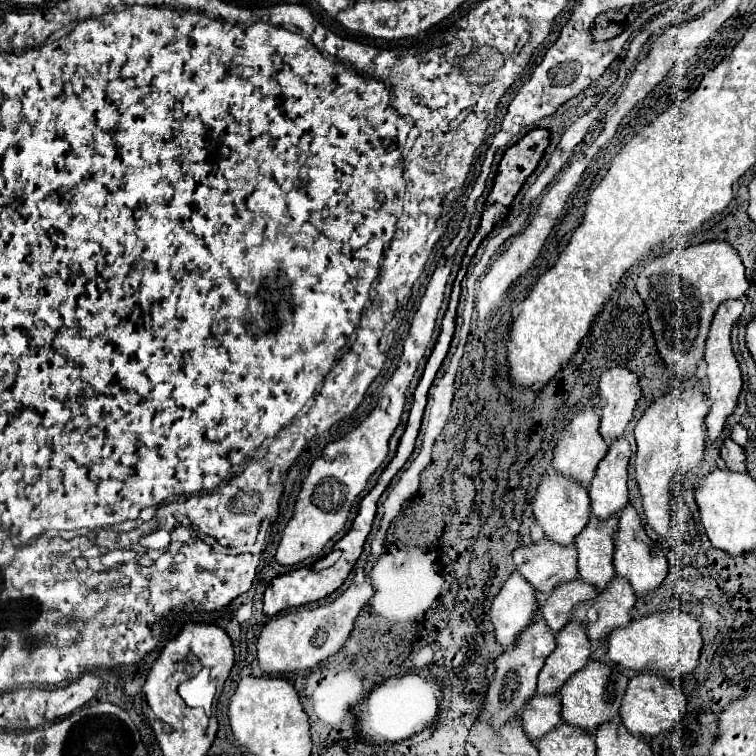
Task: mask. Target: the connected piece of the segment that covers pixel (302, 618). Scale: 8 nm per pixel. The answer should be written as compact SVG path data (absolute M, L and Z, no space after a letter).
M356 571L350 587L334 599L330 605L320 607L298 607L290 613L282 613L270 619L270 623L264 625L260 637L258 637L258 665L260 669L270 675L286 675L294 671L312 669L324 659L332 657L350 637L350 631L354 629L354 621L360 613L360 609L374 597L374 585L370 583L370 575L366 571Z

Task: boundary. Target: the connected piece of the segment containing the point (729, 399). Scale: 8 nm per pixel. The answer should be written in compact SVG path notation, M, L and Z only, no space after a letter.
M730 299L724 301L722 307L716 311L716 319L712 319L712 327L706 339L706 365L708 365L708 397L712 401L708 419L706 419L706 429L708 429L708 441L714 443L718 437L722 437L724 427L726 427L726 419L736 411L738 407L738 397L742 391L742 373L740 373L740 365L738 359L734 355L732 349L732 325L738 321L738 317L744 311L744 303L740 299Z

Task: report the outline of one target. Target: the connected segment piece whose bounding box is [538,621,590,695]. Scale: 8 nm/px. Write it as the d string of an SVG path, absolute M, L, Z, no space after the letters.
M568 623L556 635L556 649L546 659L538 675L540 695L558 695L564 683L590 663L590 641L586 637L584 625Z

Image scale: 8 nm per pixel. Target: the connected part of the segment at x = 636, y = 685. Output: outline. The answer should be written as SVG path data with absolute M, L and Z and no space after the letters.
M638 675L628 683L628 691L622 699L622 723L632 735L640 735L644 739L658 737L664 731L670 731L680 723L686 715L686 699L684 695L670 685L666 679L656 675Z

